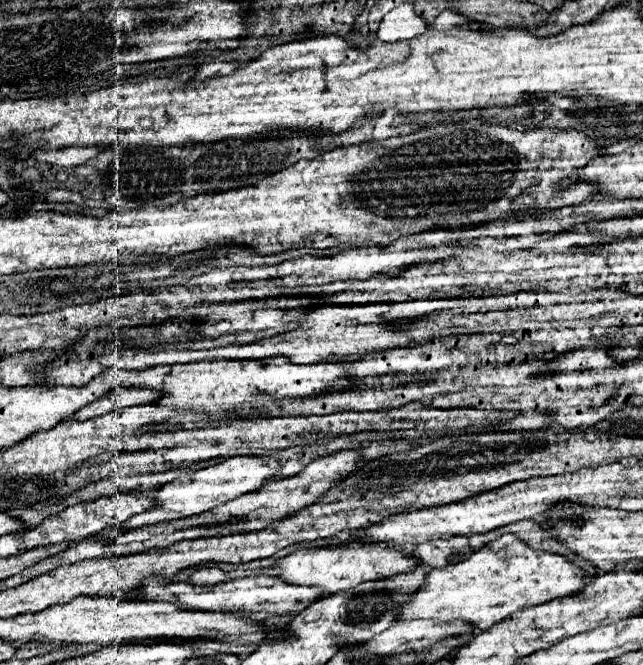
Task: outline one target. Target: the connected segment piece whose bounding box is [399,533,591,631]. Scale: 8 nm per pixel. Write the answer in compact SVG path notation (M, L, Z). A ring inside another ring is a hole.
M509 533L457 565L431 569L423 585L401 605L399 621L431 619L435 623L453 623L453 619L465 619L465 623L487 631L515 611L575 595L589 581L591 579L567 557L535 551Z

